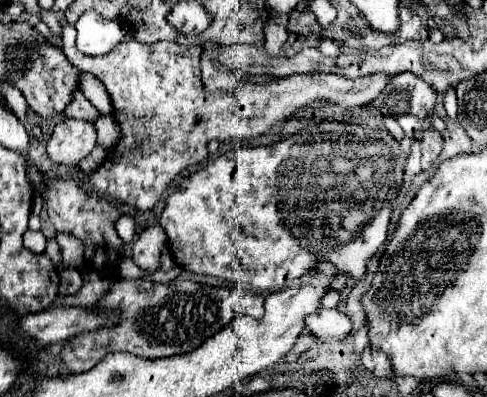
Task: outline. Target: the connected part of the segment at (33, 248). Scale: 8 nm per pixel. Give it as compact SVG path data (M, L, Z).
M28 230L28 232L24 234L24 246L26 246L30 252L34 252L34 254L42 254L42 252L46 250L46 238L44 238L42 232L32 232L32 230Z

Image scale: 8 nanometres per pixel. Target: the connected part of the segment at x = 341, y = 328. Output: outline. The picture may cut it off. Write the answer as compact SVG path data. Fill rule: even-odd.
M320 308L310 320L306 320L306 328L320 338L322 342L326 340L344 340L352 332L352 322L346 314L328 308Z

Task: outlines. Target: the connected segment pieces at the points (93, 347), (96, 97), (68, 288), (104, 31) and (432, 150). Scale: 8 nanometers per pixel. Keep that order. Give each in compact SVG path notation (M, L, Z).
M118 278L94 310L98 310L100 306L104 306L104 310L122 310L122 320L114 328L78 334L66 344L66 348L62 350L62 360L72 374L88 372L110 352L130 352L134 356L150 360L186 354L220 332L230 320L240 314L254 318L264 316L264 296L242 288L212 288L190 280L154 284L146 280Z
M82 73L80 77L80 90L102 115L113 113L110 96L106 92L102 82L94 75Z
M68 268L60 272L60 288L58 288L60 294L76 294L80 286L82 286L82 274L78 270Z
M84 12L76 24L76 48L84 54L104 54L122 42L126 24L122 20L104 20L98 12Z
M426 130L422 134L422 170L428 170L442 152L442 134L438 130Z

